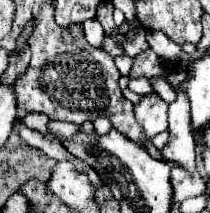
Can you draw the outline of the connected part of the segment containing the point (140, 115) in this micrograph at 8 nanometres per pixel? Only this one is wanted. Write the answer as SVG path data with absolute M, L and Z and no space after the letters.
M145 94L143 100L135 106L135 118L141 128L147 132L147 138L157 136L167 130L167 102L159 94Z

